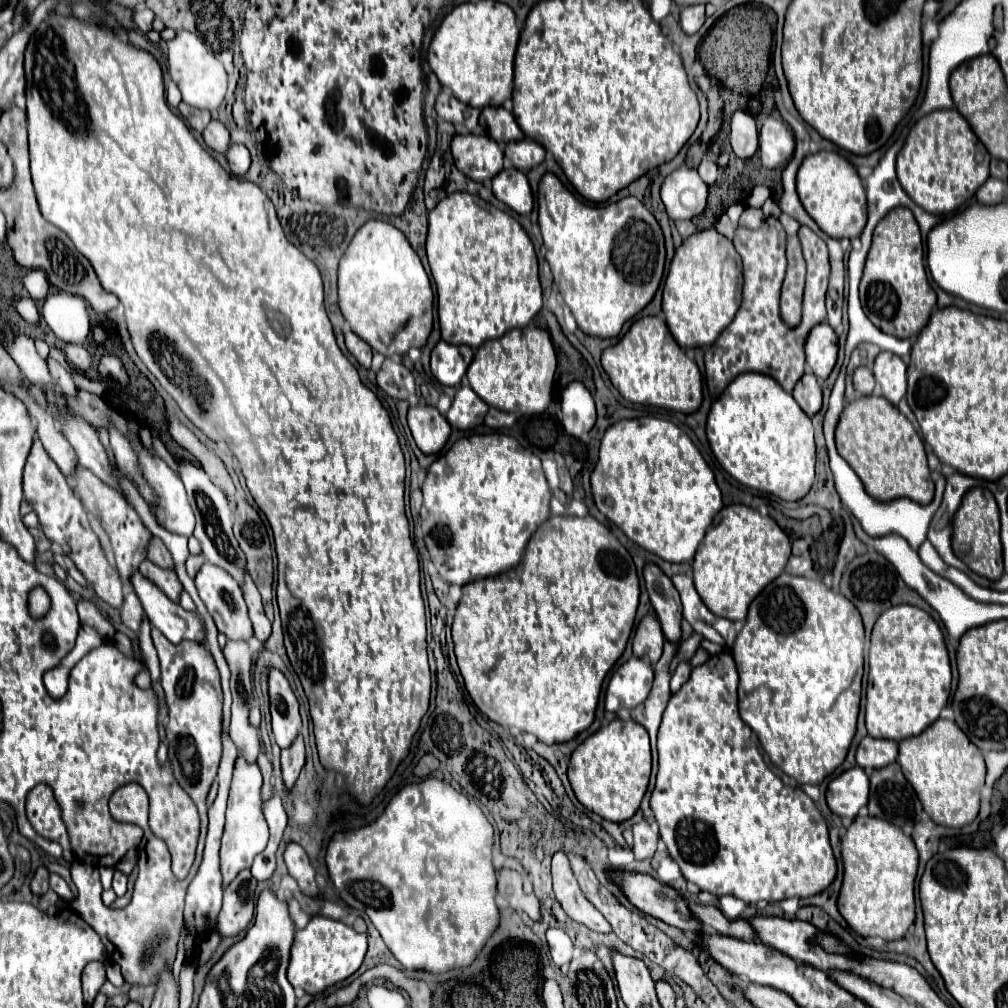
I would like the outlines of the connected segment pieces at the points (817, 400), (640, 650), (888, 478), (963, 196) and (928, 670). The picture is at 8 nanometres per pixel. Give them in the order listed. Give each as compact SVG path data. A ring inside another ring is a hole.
M805 372L799 382L793 388L793 398L795 402L803 408L807 416L813 416L821 408L821 386L817 384L817 378L813 372Z
M651 614L643 616L643 620L635 628L633 654L637 658L645 658L645 660L655 664L661 658L663 642L665 642L665 636L663 636L659 620L655 616L651 616Z
M861 396L849 402L835 428L835 444L839 454L861 478L865 492L877 500L911 498L919 504L933 500L933 480L927 466L923 440L917 436L913 424L883 396Z
M955 108L935 110L911 128L897 154L897 178L917 206L929 214L945 216L973 198L977 188L989 178L989 152Z
M901 604L883 612L871 634L865 722L869 736L903 740L921 734L949 700L951 664L937 622L923 610Z

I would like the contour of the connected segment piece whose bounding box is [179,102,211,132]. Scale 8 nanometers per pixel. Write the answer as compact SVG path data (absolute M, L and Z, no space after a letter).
M185 102L179 104L179 112L181 112L181 116L187 120L189 128L193 128L193 130L197 130L197 132L203 132L205 126L209 124L209 120L211 120L209 110L197 110L197 108L191 108L191 106L187 106Z

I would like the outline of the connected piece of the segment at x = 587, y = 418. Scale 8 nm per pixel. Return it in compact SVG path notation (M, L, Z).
M571 382L561 394L563 428L567 434L579 438L595 424L595 402L591 392L581 382Z

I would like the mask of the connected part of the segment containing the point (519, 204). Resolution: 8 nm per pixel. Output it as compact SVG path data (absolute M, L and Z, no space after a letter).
M503 168L493 178L493 194L517 214L529 214L533 210L533 194L527 176L515 168Z

